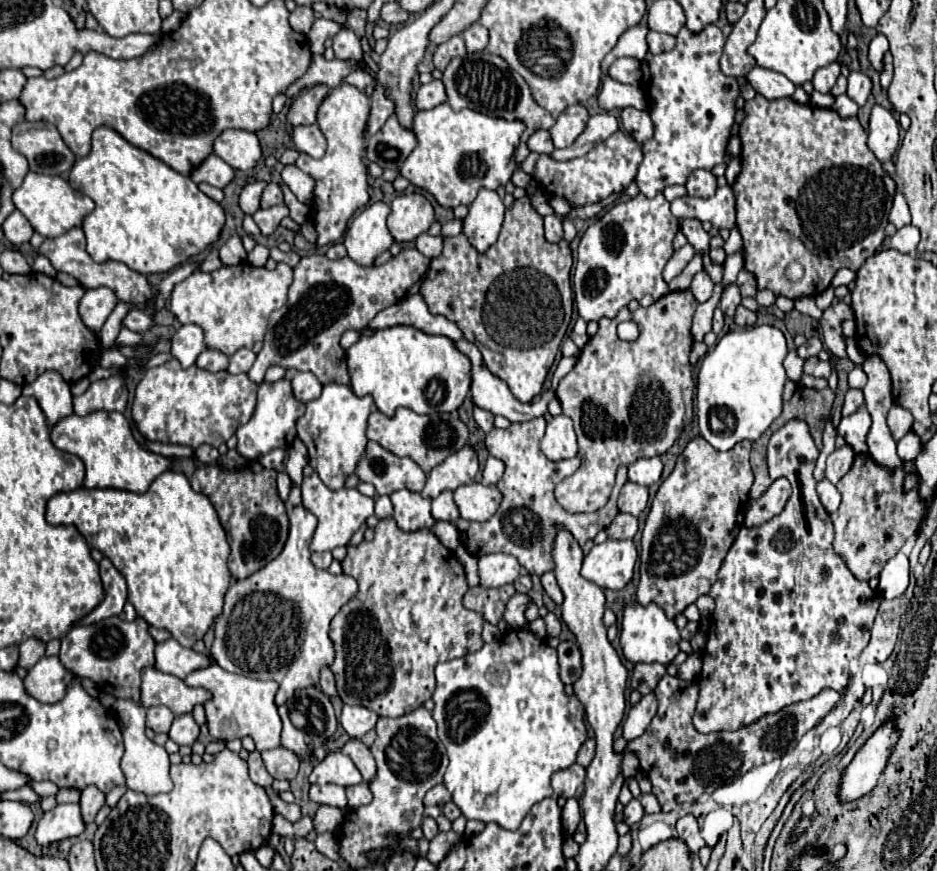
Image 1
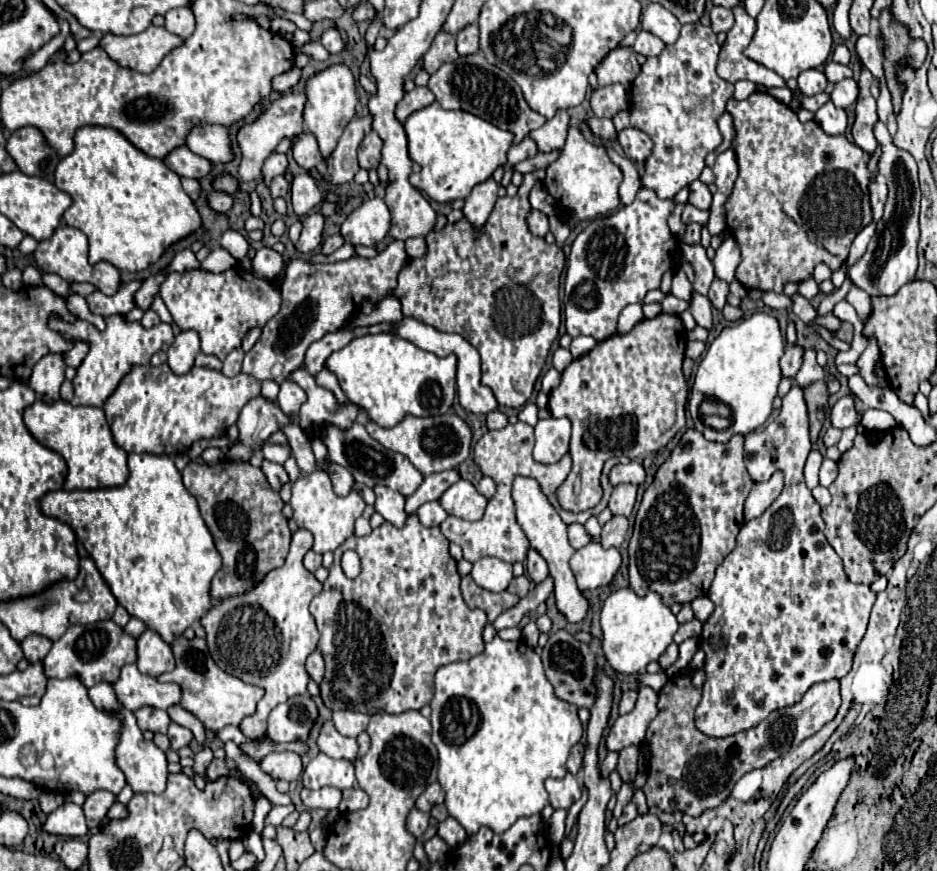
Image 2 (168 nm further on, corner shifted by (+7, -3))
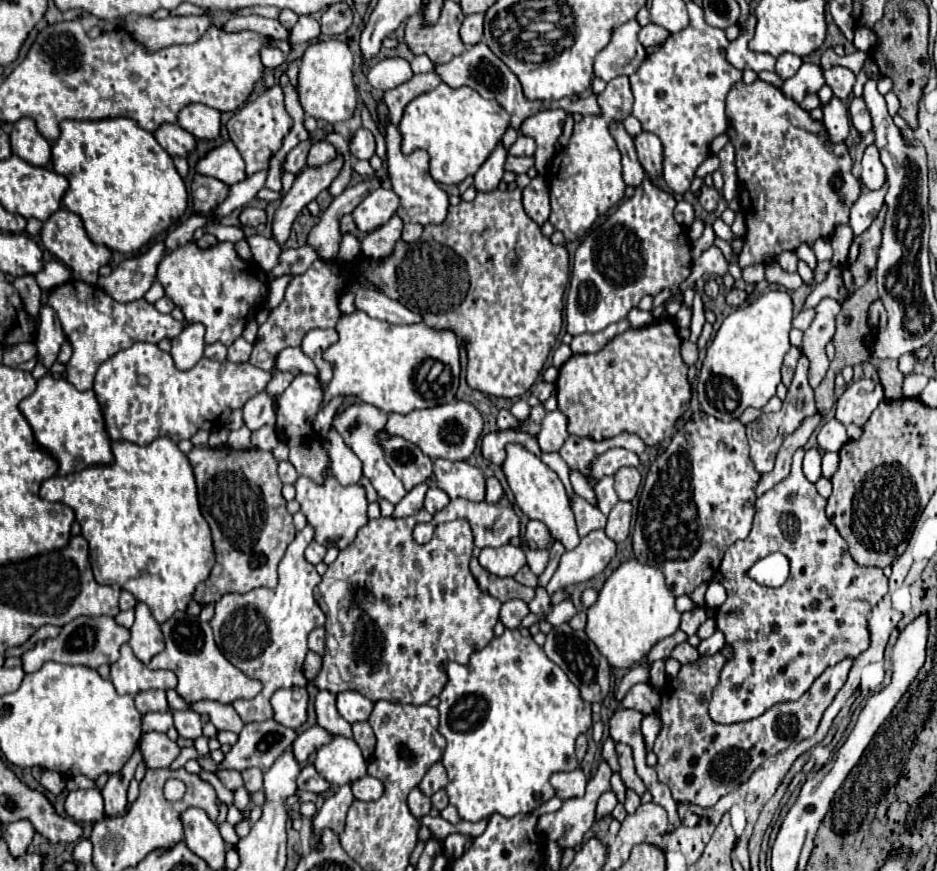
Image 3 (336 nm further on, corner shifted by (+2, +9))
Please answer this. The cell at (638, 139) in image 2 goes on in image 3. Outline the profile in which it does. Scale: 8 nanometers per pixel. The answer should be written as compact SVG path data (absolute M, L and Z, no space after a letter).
M641 132L637 138L635 138L635 146L637 146L637 156L639 156L639 162L645 170L645 176L649 180L655 180L657 176L661 176L661 170L663 170L663 148L661 148L661 142L655 134L649 134L649 132Z

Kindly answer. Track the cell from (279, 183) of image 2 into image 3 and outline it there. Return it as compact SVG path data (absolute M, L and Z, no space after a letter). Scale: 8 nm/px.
M305 140L305 142L299 142L287 156L285 156L285 170L287 172L293 172L293 174L299 174L303 168L305 168L305 164L307 164L307 152L309 152L309 148L311 148L311 140Z

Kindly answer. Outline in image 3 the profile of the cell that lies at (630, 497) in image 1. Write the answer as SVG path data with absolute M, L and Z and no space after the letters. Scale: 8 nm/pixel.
M621 468L615 474L615 490L621 500L633 500L639 484L641 484L641 476L637 468Z

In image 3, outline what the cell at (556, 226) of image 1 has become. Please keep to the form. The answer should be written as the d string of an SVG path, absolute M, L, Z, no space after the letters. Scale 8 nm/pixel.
M531 180L523 188L523 206L531 220L535 220L539 226L547 222L551 204L549 204L549 188L545 180Z

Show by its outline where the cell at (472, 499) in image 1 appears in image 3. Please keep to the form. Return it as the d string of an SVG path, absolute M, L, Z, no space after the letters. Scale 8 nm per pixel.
M437 458L433 462L433 476L437 488L447 492L449 498L467 498L471 502L483 502L485 498L485 476L467 462Z

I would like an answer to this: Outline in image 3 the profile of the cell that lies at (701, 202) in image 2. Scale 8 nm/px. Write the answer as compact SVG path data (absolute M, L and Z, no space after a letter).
M703 184L699 204L701 204L707 212L715 212L715 210L717 210L717 202L719 202L719 192L717 192L715 188L707 188L707 186Z

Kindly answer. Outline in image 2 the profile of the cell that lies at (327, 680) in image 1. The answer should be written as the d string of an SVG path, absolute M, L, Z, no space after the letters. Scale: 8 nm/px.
M318 650L308 656L308 660L306 660L306 670L308 670L310 678L312 678L316 684L322 682L322 678L324 678L324 660L322 660L322 654L320 654Z

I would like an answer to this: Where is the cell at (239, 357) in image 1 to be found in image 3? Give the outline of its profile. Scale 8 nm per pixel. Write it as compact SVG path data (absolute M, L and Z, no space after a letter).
M237 338L231 346L229 346L229 354L227 360L229 362L247 362L251 356L253 344L249 344L245 338Z

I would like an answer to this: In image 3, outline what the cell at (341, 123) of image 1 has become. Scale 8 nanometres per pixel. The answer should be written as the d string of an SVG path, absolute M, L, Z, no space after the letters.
M337 38L309 44L299 66L297 94L307 116L329 124L349 120L357 108L357 84L353 80L353 54L349 46Z

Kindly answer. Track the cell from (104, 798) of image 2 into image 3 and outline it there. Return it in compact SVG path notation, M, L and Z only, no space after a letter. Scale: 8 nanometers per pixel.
M139 750L133 752L131 760L125 764L125 768L117 774L113 774L107 784L103 786L101 794L105 798L105 814L107 816L117 816L117 814L123 814L127 810L127 788L129 788L129 782L133 778L133 772L135 772L135 766L143 760L143 754Z

